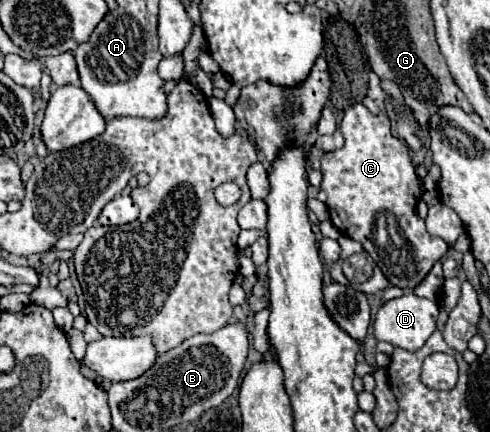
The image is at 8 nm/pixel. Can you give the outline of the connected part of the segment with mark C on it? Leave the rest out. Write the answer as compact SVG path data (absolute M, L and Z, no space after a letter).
M354 104L344 112L344 120L340 124L344 134L344 146L334 152L326 152L322 158L322 190L328 194L326 206L330 212L332 224L348 238L360 242L368 256L378 264L382 274L388 278L388 286L398 286L402 290L414 290L432 270L434 262L438 262L448 244L442 238L428 234L424 220L416 214L416 204L422 196L420 178L410 162L408 148L404 142L390 134L390 118L386 114L370 114L364 104Z

